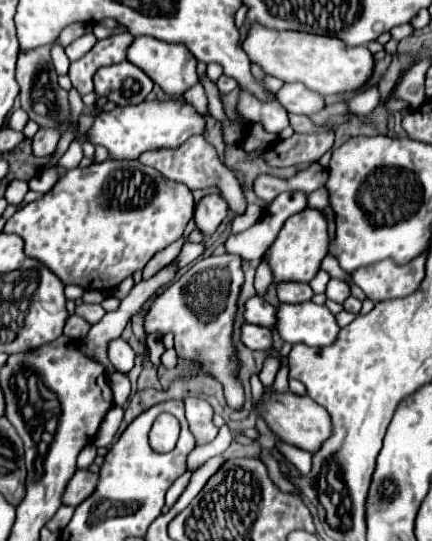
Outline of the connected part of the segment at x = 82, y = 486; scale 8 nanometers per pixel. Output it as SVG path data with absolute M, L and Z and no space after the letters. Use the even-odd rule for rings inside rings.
M76 470L72 480L68 482L68 488L62 496L62 502L70 504L70 506L78 506L96 490L96 484L98 484L98 474Z

